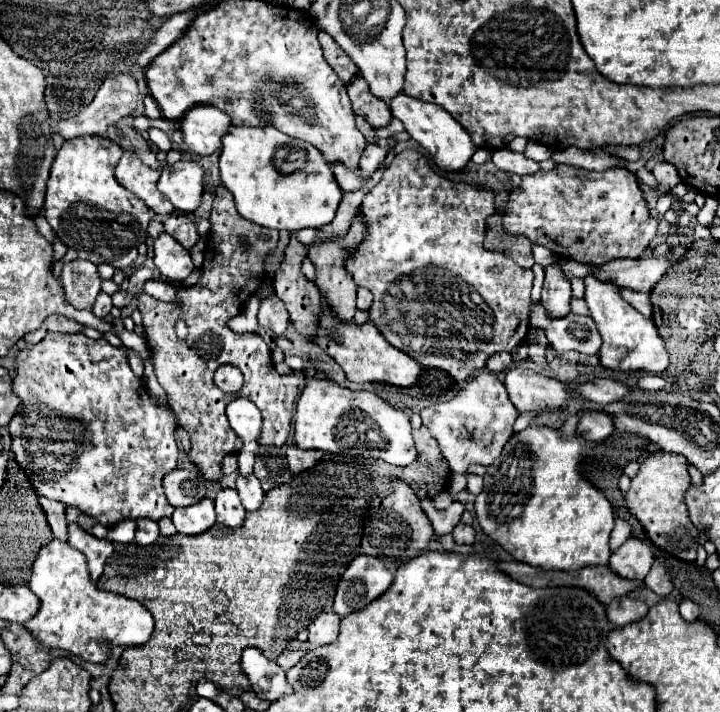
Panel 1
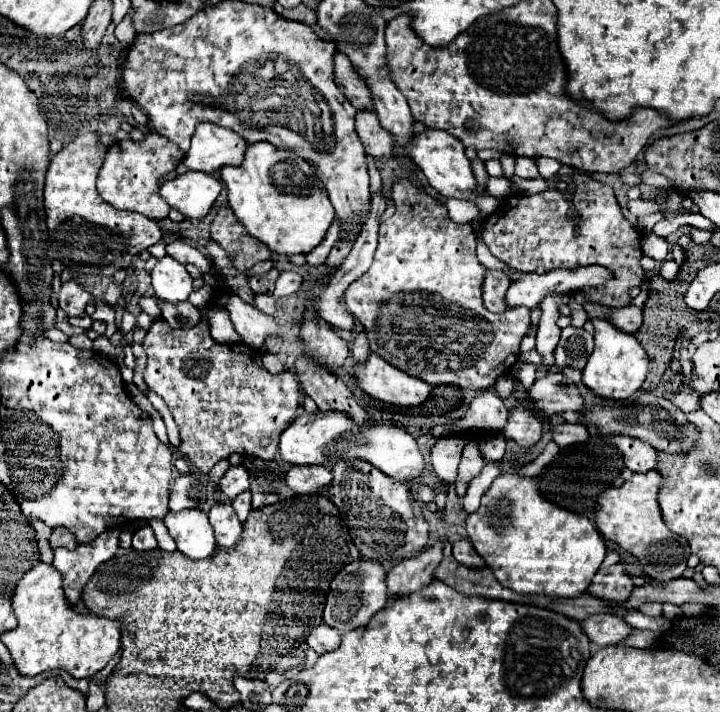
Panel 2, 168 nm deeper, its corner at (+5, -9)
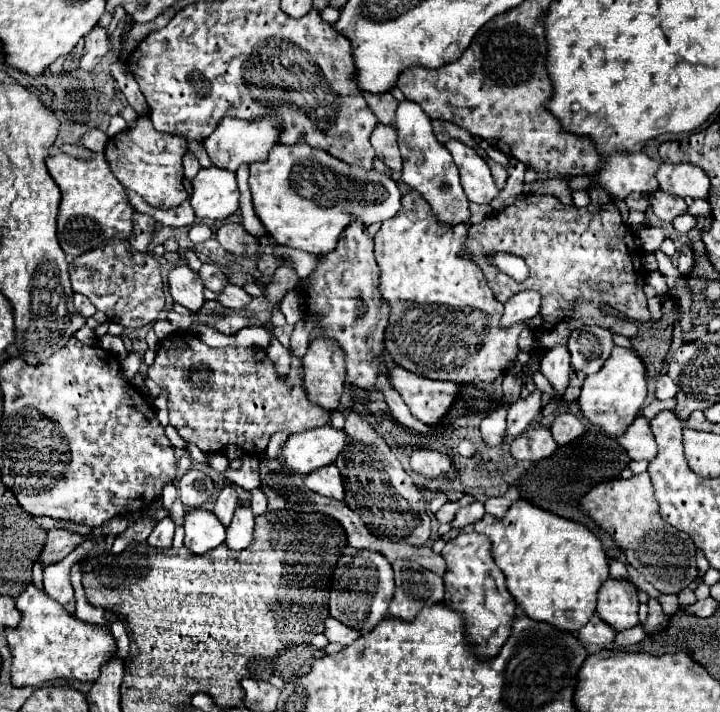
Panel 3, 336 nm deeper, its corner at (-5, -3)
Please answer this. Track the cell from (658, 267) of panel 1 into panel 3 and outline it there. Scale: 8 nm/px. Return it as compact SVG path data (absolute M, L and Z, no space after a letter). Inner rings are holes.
M521 291L517 295L513 295L507 303L505 303L505 313L501 319L503 329L515 325L517 321L525 321L525 325L539 313L539 309L535 309L535 303L539 303L539 293L537 291Z

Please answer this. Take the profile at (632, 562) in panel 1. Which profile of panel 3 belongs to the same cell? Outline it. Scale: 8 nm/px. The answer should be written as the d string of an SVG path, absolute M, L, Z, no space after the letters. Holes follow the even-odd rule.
M607 579L599 591L597 615L615 631L631 629L639 623L637 619L637 591L629 581Z

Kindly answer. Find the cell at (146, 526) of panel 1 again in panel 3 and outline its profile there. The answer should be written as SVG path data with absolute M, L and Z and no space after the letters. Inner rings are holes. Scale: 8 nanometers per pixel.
M167 517L163 521L157 523L157 527L153 529L153 533L147 537L147 543L151 547L171 547L171 541L173 541L173 533L175 533L175 523Z

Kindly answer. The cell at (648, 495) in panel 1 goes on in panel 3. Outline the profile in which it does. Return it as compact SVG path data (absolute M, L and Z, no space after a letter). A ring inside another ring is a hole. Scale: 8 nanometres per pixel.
M647 473L633 475L631 479L599 483L579 501L579 507L613 537L625 553L627 563L633 565L659 593L679 593L697 577L697 549L693 539L659 517L659 505L653 497L651 479Z

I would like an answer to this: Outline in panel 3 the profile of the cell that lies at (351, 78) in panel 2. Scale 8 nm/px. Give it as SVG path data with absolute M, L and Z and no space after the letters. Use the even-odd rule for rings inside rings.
M365 93L363 97L367 99L367 105L371 107L371 111L375 113L375 117L379 119L379 123L383 123L383 125L395 125L395 107L399 103L397 103L397 99L391 93L383 93L383 95Z

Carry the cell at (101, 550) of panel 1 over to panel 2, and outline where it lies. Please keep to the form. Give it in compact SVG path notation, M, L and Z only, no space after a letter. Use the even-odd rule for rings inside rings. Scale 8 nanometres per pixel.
M107 529L97 537L95 541L87 545L79 545L77 549L55 549L53 567L57 567L63 573L63 589L69 603L77 603L81 599L83 587L89 583L89 577L95 573L95 569L115 555L119 547L119 529Z

